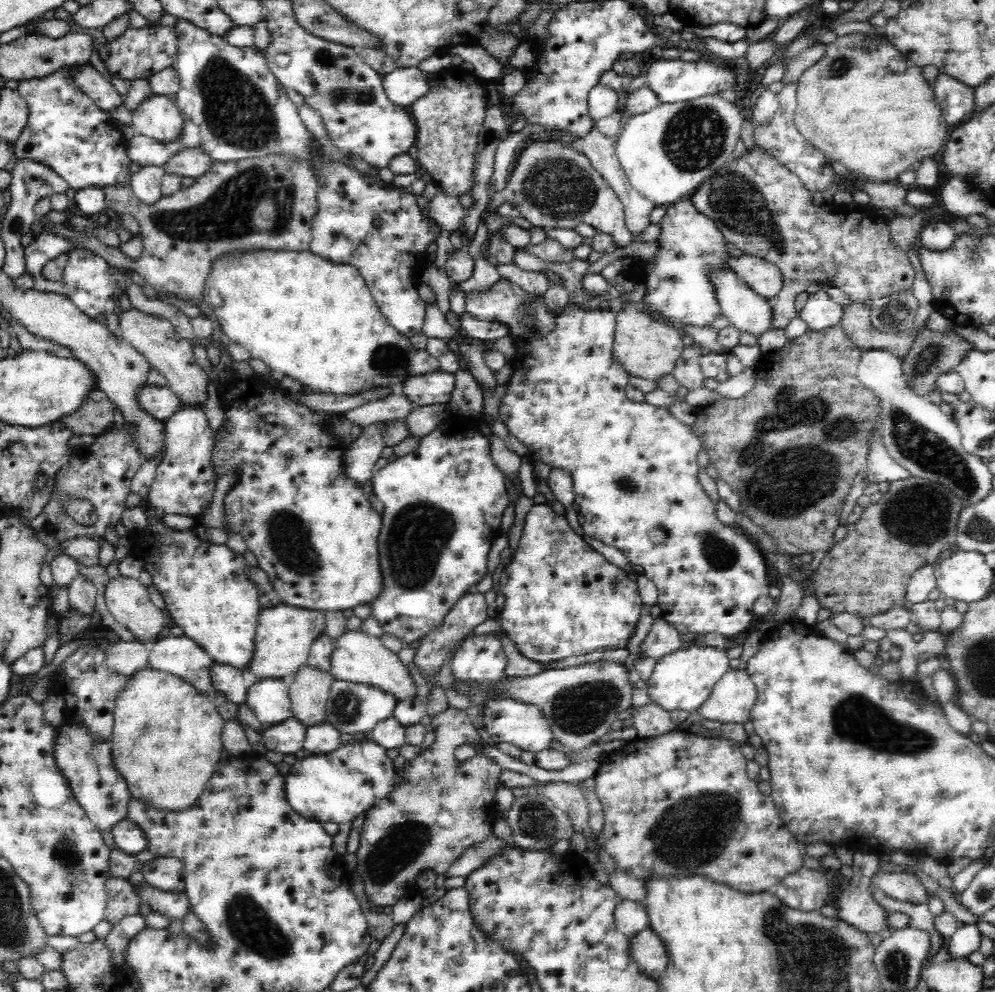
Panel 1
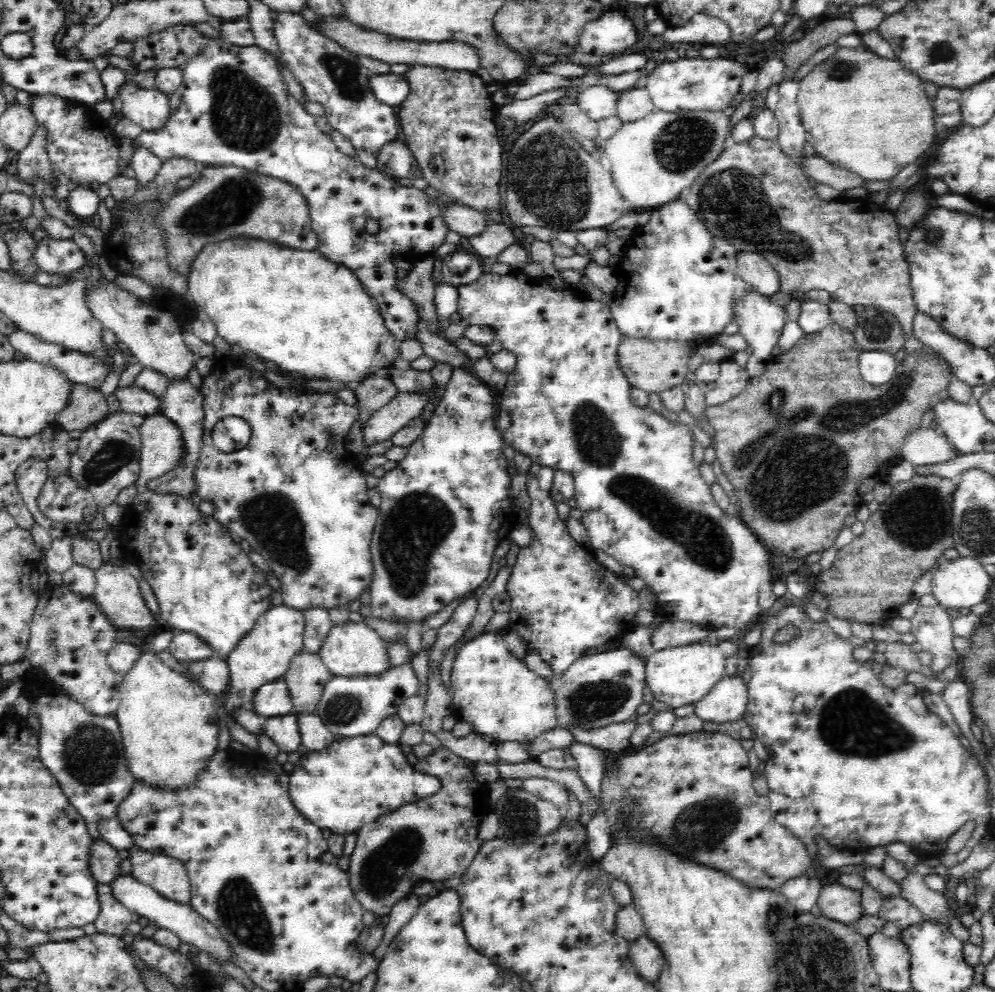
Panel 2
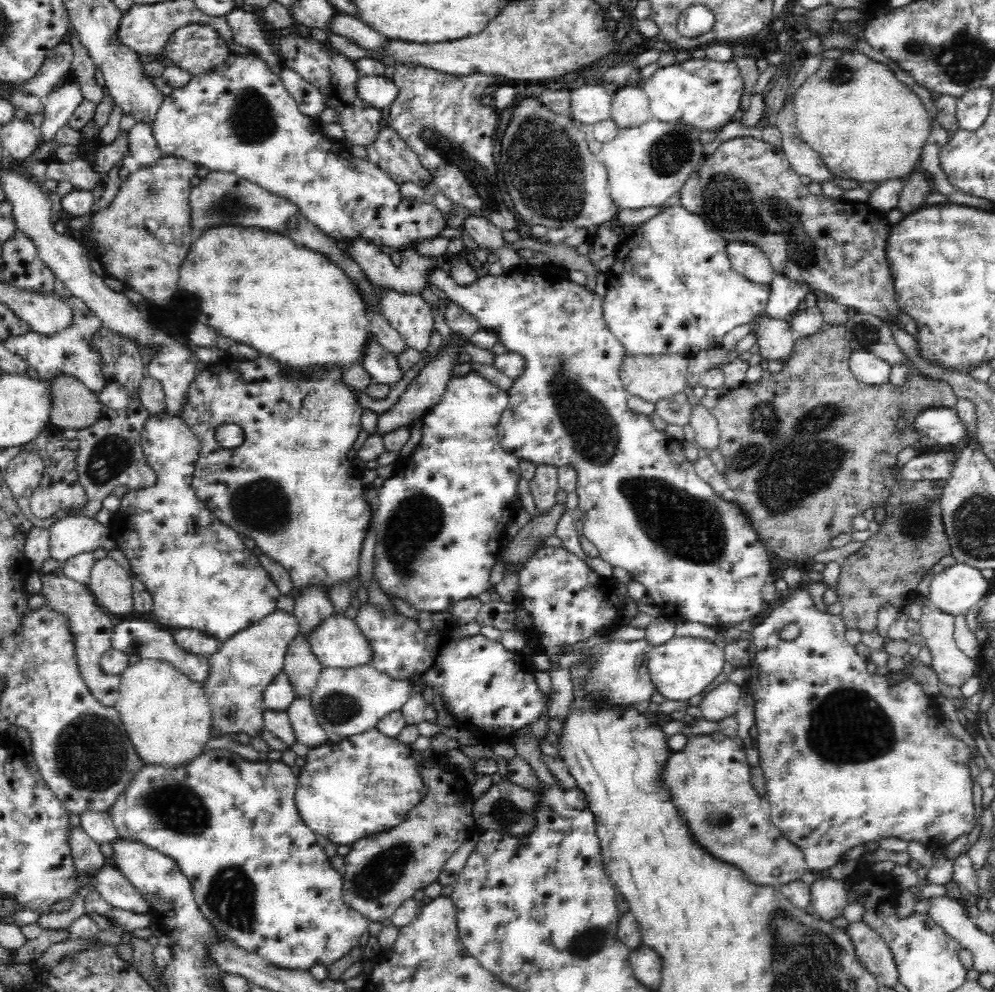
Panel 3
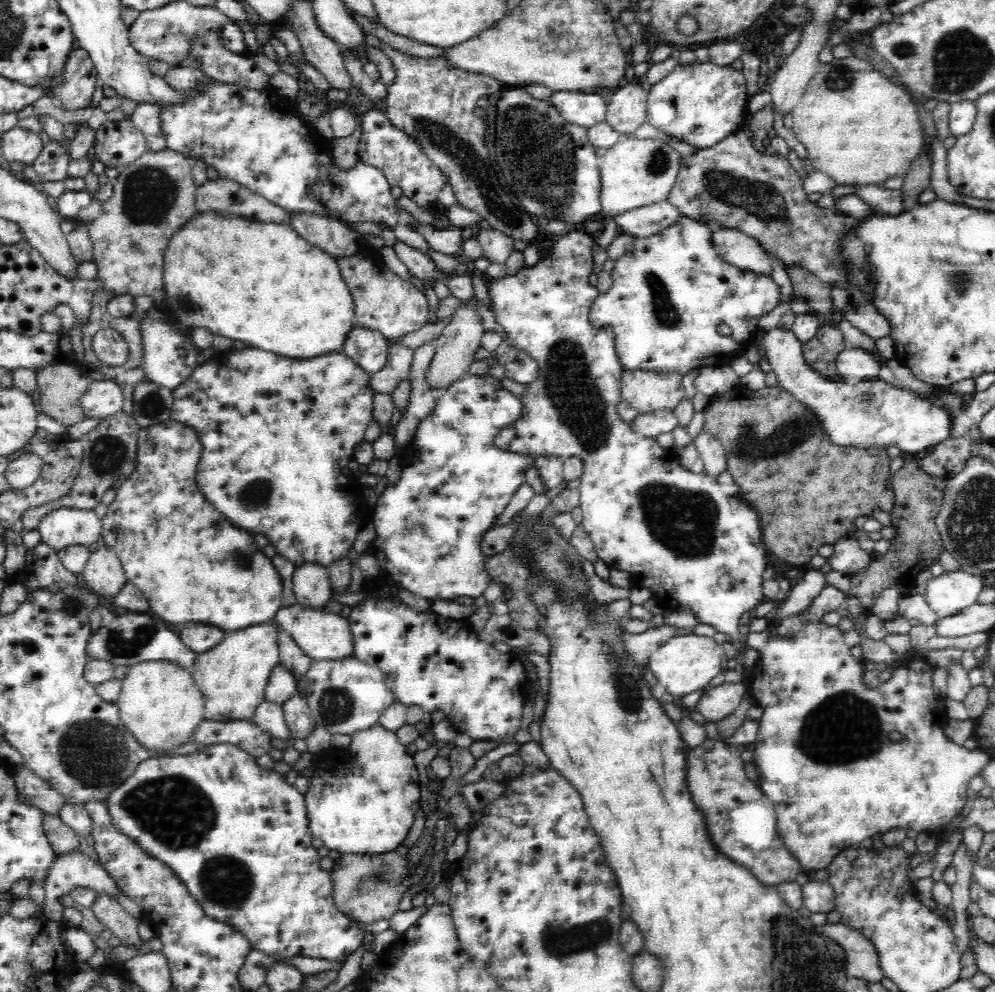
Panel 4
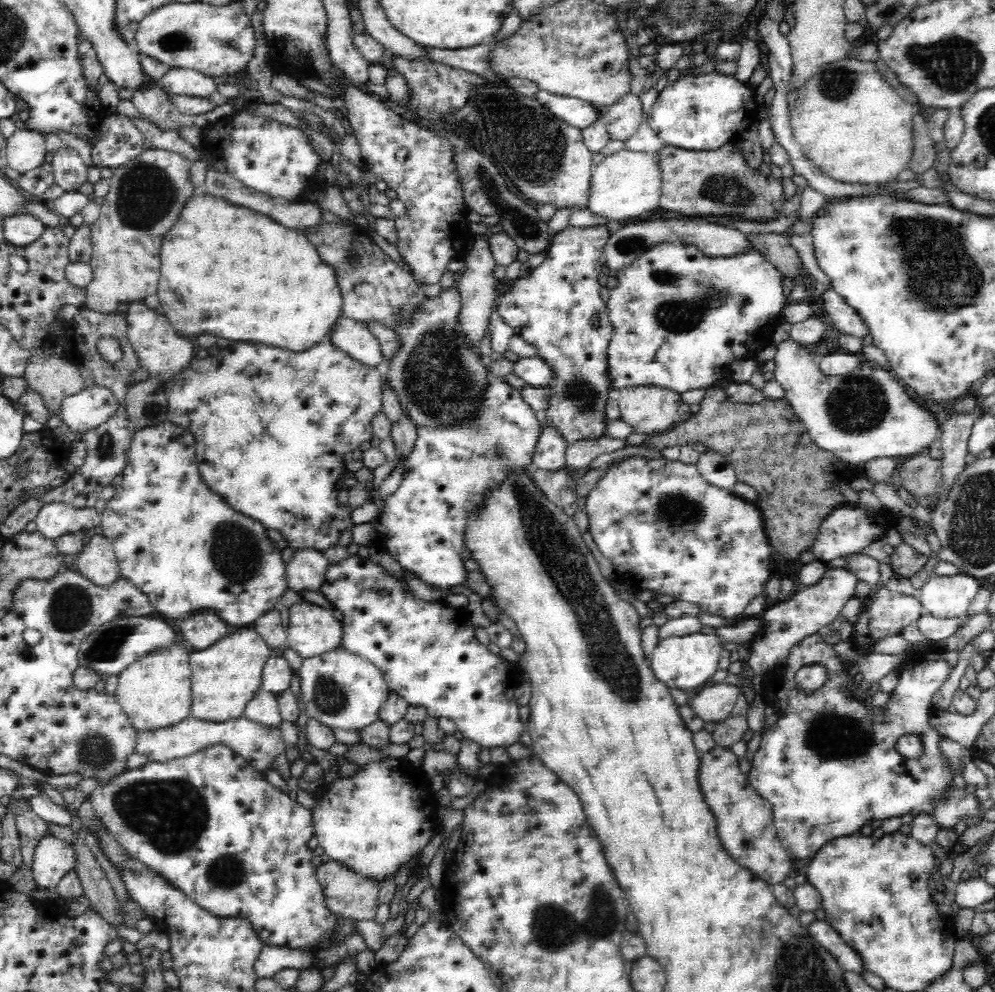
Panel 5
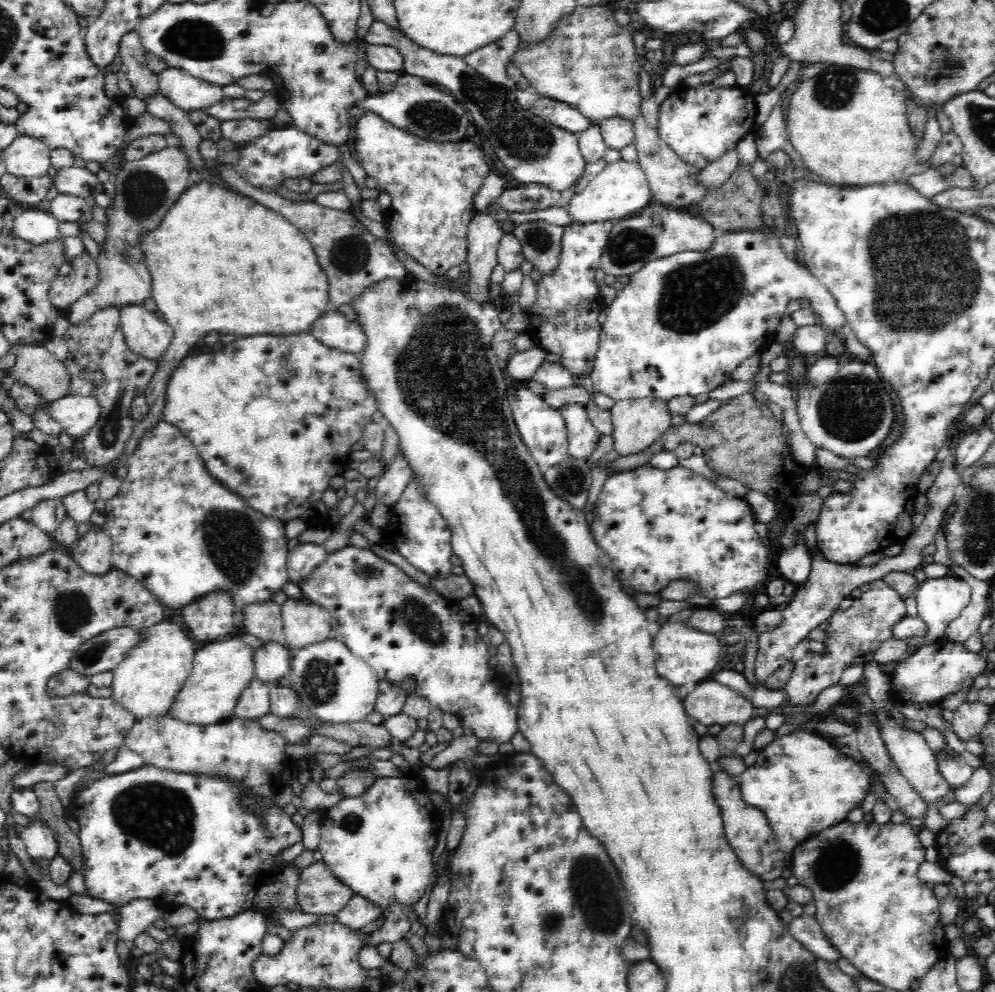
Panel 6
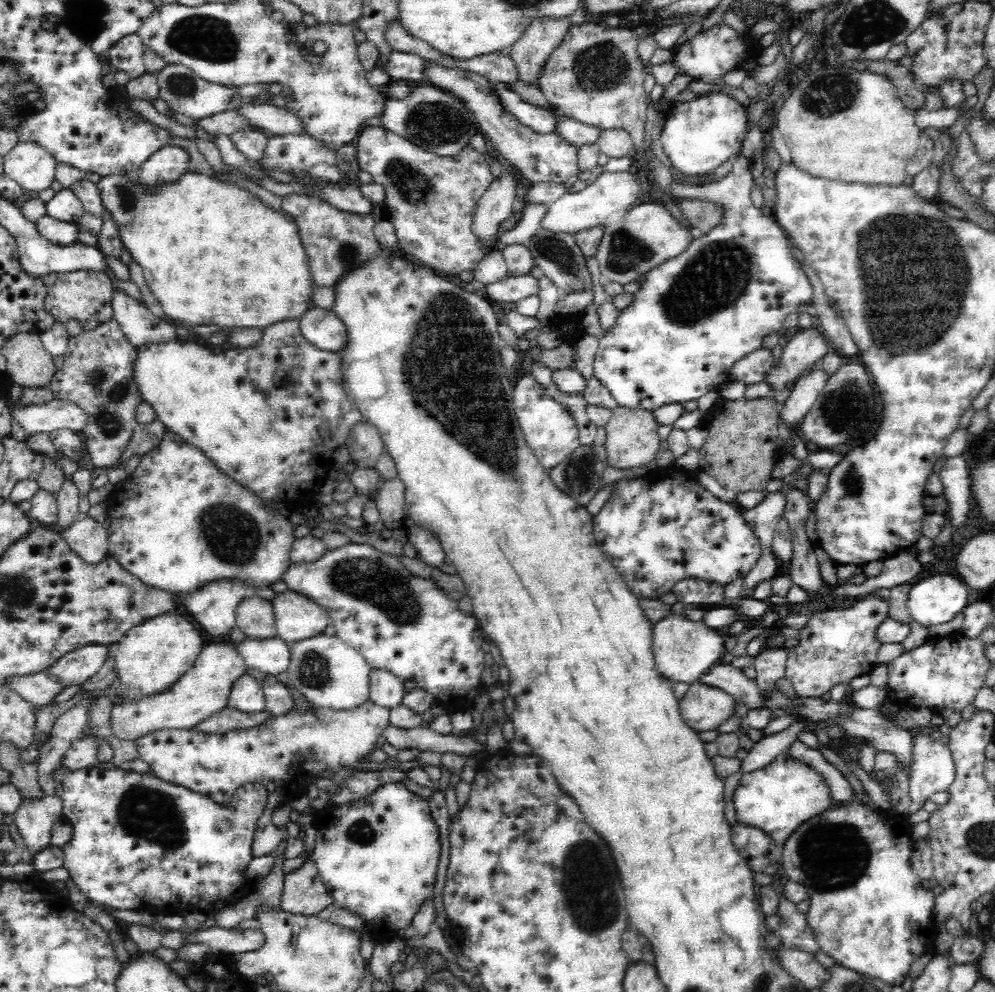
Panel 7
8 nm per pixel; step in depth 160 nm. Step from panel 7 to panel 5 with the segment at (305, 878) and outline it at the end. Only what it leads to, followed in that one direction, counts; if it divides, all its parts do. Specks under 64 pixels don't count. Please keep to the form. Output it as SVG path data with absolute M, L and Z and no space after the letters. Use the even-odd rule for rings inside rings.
M326 861L316 867L317 881L320 883L325 893L325 904L330 913L344 918L352 918L354 922L370 920L379 908L378 887L380 880L367 879L361 874L356 874L349 867L338 861Z

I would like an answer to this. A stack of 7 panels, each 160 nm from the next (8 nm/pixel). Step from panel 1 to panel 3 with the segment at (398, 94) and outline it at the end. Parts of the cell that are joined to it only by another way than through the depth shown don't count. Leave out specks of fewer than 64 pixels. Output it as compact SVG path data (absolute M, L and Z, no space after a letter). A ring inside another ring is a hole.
M384 75L359 76L357 80L357 97L368 106L386 109L398 94L392 78Z

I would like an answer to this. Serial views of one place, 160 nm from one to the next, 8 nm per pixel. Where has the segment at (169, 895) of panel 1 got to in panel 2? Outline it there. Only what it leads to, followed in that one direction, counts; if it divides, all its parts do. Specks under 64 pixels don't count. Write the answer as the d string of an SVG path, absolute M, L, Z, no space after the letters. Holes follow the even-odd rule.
M119 874L114 880L110 880L110 884L108 885L110 885L110 891L112 891L112 897L122 907L130 910L132 913L148 918L158 928L171 930L178 936L180 942L194 945L200 951L206 952L206 954L221 963L231 961L231 944L222 938L219 930L212 923L202 918L191 906L179 904L178 902L174 902L174 900L167 900L164 896L158 894L154 887L138 882L130 874Z

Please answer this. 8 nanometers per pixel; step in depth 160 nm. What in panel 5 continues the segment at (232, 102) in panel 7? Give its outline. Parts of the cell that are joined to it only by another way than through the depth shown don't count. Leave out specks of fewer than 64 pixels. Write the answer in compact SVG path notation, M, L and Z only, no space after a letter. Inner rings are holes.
M170 67L160 79L163 89L170 95L208 99L217 91L217 84L212 77L192 69Z

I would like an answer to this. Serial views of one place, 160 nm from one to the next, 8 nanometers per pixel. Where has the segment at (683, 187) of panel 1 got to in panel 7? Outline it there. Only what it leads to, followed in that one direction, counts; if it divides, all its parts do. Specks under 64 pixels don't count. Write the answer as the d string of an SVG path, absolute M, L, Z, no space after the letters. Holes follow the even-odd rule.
M603 172L596 177L594 184L590 184L581 192L570 193L560 196L558 200L549 202L546 215L541 221L539 229L554 231L554 233L574 234L590 228L596 228L602 224L608 216L618 210L629 210L640 196L640 184L635 174L630 172Z

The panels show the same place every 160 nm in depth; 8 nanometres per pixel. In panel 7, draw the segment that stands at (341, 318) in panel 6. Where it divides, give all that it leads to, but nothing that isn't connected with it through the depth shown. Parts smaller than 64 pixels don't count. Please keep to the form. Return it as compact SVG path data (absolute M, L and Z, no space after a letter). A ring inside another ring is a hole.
M312 307L298 317L302 336L323 351L339 351L346 346L346 327L332 309Z

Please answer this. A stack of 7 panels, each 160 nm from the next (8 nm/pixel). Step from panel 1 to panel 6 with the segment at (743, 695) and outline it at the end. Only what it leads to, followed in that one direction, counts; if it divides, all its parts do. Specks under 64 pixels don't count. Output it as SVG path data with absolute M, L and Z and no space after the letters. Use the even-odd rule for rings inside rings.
M712 678L691 686L683 705L689 718L707 727L713 724L743 727L752 718L752 704Z

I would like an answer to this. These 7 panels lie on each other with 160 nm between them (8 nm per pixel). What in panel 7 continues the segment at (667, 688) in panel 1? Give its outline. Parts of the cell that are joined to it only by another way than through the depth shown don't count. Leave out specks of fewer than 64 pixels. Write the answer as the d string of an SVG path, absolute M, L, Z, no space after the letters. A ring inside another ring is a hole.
M670 613L653 626L653 656L657 672L672 683L694 683L708 673L726 653L725 638L717 634L703 621L692 621L683 613Z

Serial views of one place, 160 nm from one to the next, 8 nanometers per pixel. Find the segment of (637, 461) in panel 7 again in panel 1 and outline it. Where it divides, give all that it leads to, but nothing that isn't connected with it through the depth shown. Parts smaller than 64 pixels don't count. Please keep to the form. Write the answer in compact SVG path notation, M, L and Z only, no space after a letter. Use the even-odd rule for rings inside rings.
M627 305L615 314L617 323L614 333L613 357L630 376L657 382L658 379L673 374L677 360L685 349L682 343L683 332L674 329L674 326L666 326L650 317L650 314L646 314L644 310L641 312L635 307Z

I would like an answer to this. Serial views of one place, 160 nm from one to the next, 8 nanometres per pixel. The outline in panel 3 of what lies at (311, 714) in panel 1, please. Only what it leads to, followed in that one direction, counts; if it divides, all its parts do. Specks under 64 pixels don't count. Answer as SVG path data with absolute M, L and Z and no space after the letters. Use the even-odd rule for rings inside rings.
M300 633L290 642L283 663L296 697L310 699L316 678L322 670L321 662L312 653L311 645Z

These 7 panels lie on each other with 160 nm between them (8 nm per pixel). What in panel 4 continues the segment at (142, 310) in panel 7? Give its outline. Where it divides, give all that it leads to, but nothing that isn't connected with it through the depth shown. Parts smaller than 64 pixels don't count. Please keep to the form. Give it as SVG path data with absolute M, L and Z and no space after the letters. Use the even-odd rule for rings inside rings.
M148 312L138 318L138 326L142 333L141 361L146 380L170 390L176 389L186 378L190 378L191 372L198 366L196 362L200 350L174 324L153 320Z

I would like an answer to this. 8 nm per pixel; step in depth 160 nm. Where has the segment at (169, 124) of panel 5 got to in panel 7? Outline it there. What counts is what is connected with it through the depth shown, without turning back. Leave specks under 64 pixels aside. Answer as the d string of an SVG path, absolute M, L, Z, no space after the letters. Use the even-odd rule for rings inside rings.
M137 32L128 34L108 48L106 62L112 64L118 71L127 72L131 79L138 78L146 70L143 57L145 47Z

